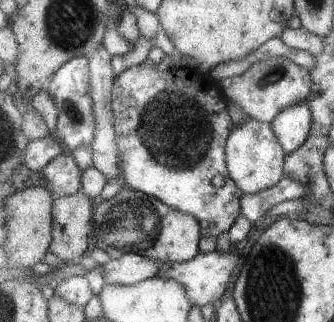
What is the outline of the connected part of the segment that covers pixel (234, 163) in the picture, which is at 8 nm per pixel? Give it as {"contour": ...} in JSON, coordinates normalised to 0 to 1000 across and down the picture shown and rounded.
{"contour":[[[757,363],[704,391],[677,450],[677,503],[692,556],[731,599],[769,599],[826,578],[853,547],[859,472],[823,419],[811,382]]]}

